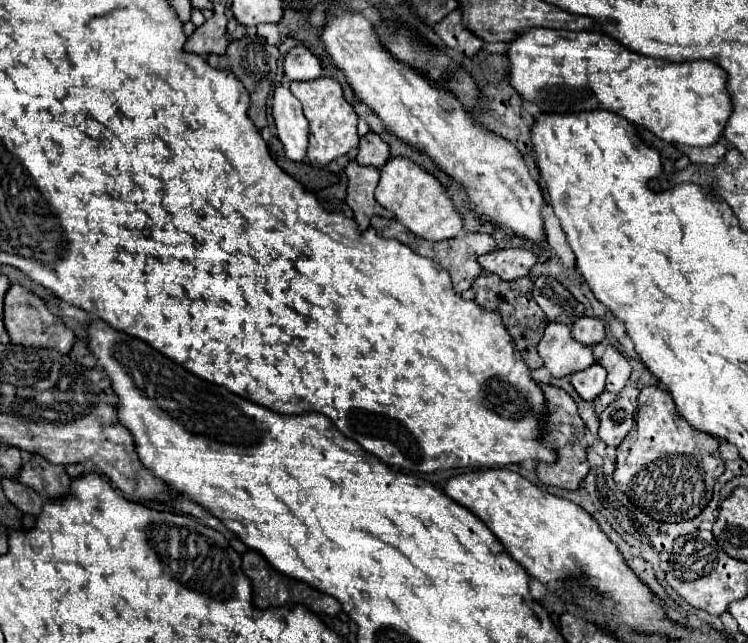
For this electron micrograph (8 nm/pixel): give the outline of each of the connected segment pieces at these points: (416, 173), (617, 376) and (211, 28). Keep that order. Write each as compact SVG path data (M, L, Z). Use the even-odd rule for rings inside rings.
M390 158L384 164L384 168L380 170L376 200L386 210L394 212L396 220L420 238L448 240L462 232L462 216L458 214L446 188L410 158Z
M600 342L596 346L592 346L594 350L594 358L598 364L602 364L608 370L608 378L606 378L606 390L618 394L626 380L630 378L632 366L628 364L628 360L608 342Z
M224 10L214 12L212 18L208 18L200 28L194 30L194 34L184 44L184 52L190 54L224 54L228 48L228 36L226 36L226 14Z

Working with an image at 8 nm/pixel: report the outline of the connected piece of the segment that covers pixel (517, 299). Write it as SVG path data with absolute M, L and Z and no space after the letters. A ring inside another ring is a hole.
M482 272L474 284L472 284L472 290L476 294L476 302L478 306L482 306L484 310L490 310L490 312L498 312L504 320L504 326L506 330L510 332L510 336L514 338L516 342L516 348L520 350L524 362L528 364L530 370L536 370L542 366L542 358L538 356L536 352L536 346L544 334L544 328L548 324L544 312L540 310L540 306L534 302L532 298L532 282L530 278L518 278L518 280L512 280L512 282L506 282L502 278L498 278L496 274L490 274L490 272Z

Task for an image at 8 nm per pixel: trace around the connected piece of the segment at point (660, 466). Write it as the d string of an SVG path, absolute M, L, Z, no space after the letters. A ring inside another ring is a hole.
M656 386L644 388L638 396L634 436L616 448L614 480L618 488L654 520L682 522L698 516L712 500L712 488L724 472L718 440L686 426L670 394Z

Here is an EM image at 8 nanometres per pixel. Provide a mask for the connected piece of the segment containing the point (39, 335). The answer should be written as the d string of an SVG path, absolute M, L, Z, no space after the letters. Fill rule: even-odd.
M12 284L6 300L4 300L4 324L6 330L12 338L14 344L22 344L22 346L32 346L32 348L54 348L62 354L68 354L72 350L72 344L76 340L74 332L56 316L50 312L50 308L46 306L46 302L42 298L38 298L36 294L32 294L30 290L26 290L20 284Z

